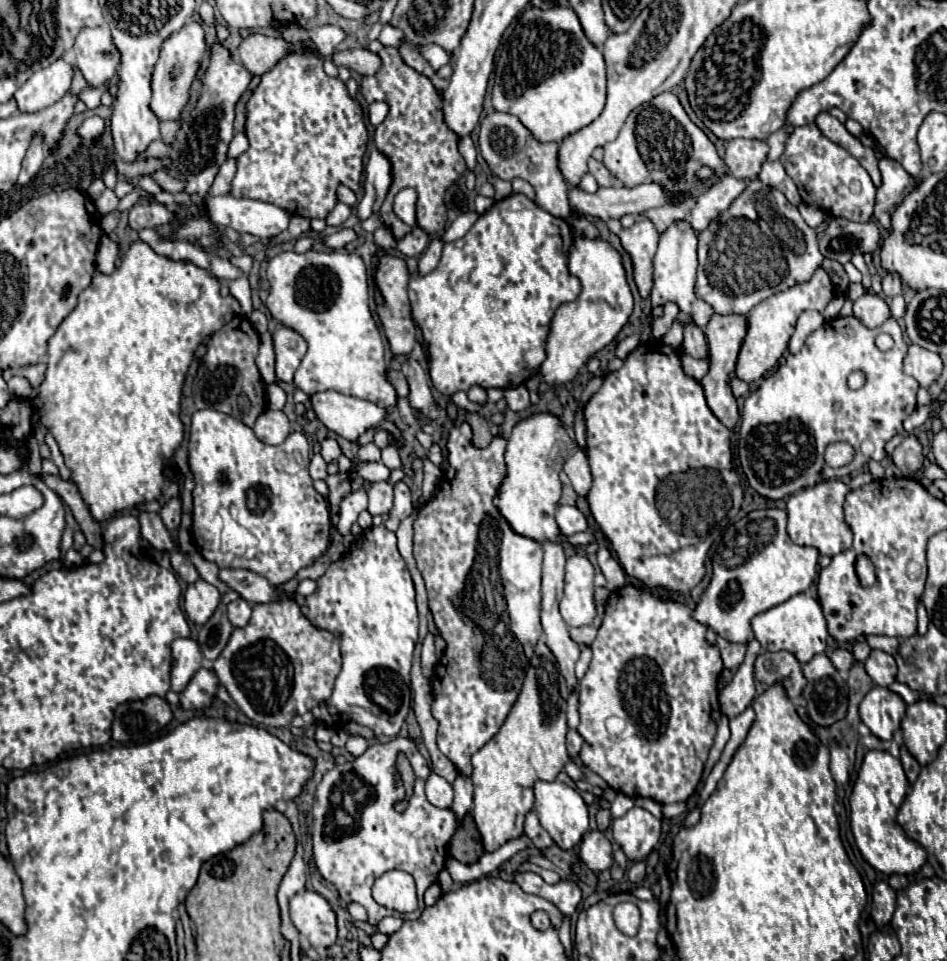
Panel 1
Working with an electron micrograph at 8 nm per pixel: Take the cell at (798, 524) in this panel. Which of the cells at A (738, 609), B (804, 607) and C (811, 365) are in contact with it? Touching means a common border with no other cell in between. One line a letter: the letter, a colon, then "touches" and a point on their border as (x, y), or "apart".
A: touches (793, 540)
B: apart
C: touches (814, 485)

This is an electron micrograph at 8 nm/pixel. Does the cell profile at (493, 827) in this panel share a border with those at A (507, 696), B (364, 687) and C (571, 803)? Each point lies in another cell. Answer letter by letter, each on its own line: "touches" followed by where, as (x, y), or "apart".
A: touches (509, 710)
B: apart
C: touches (533, 790)

